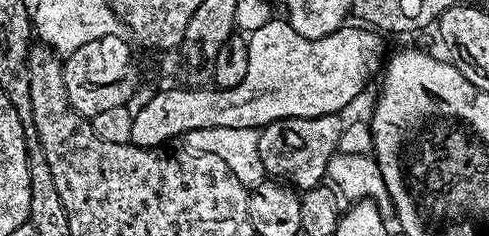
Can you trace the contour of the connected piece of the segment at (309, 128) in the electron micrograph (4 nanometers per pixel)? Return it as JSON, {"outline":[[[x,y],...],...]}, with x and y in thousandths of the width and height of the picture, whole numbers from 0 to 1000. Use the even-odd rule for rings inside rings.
{"outline":[[[693,483],[581,504],[544,525],[532,555],[528,648],[542,729],[605,801],[656,788],[669,746],[669,691],[689,648],[706,525]]]}

